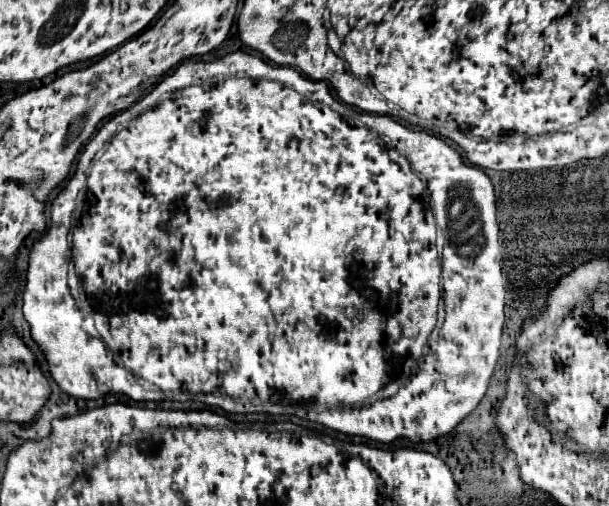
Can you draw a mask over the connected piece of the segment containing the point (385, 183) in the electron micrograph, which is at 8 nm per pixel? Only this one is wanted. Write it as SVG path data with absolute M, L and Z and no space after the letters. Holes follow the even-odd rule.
M238 50L238 51L235 51L235 52L231 52L231 54L227 54L227 55L225 55L225 56L223 56L223 57L220 57L220 58L215 58L215 59L213 59L213 62L193 62L193 60L187 60L187 62L183 62L183 64L181 64L181 66L177 66L177 70L175 70L175 72L173 72L173 74L169 74L169 76L165 76L165 80L163 80L163 82L159 82L159 84L157 84L157 86L155 86L155 88L153 88L153 90L151 90L151 92L149 92L149 94L145 94L145 96L143 96L143 98L141 98L141 100L139 100L139 102L135 102L135 104L133 104L133 106L131 106L131 108L127 108L127 110L123 110L123 112L121 112L121 114L117 114L117 116L113 116L113 118L111 118L111 120L109 120L109 122L107 122L107 124L105 124L105 126L103 126L103 128L101 128L101 130L99 130L99 132L97 132L97 134L95 134L95 138L93 138L93 142L91 142L91 144L89 144L89 146L87 146L87 150L83 150L83 156L81 156L81 158L79 158L79 168L85 168L85 172L75 172L75 176L73 176L73 178L71 178L71 180L69 180L69 182L67 182L67 186L65 186L65 190L63 190L63 194L59 194L59 196L57 196L57 198L55 198L55 202L53 202L53 210L51 210L51 228L49 228L49 230L47 230L47 232L45 232L45 234L43 234L43 236L41 236L41 238L39 238L39 240L37 240L37 242L35 242L35 246L33 246L33 250L31 250L31 258L29 258L29 270L31 270L31 272L27 272L27 275L26 275L26 285L25 285L25 291L24 291L24 294L23 294L23 315L24 315L24 317L25 317L25 320L27 320L27 322L29 322L29 326L31 326L31 336L33 336L33 340L35 340L35 342L37 342L37 344L39 344L39 346L41 346L41 348L43 348L43 352L45 352L45 356L47 356L47 362L49 362L49 370L51 370L51 376L53 376L53 380L55 380L55 382L57 382L57 384L59 384L59 386L61 386L61 390L63 390L63 392L67 392L67 394L69 394L69 396L73 396L73 398L81 398L81 400L83 400L83 398L85 398L85 394L87 394L87 400L93 400L93 398L99 398L99 396L105 396L105 394L109 394L109 392L105 392L105 390L117 390L117 392L115 392L115 394L127 394L127 396L129 396L129 398L133 398L133 400L137 400L137 402L145 402L145 400L153 400L153 402L159 402L159 401L163 401L163 400L167 400L167 399L169 399L169 400L183 400L183 402L185 402L185 400L197 400L197 401L200 401L200 402L205 402L205 404L206 404L206 405L208 405L208 406L211 406L211 407L218 407L218 408L221 408L221 409L223 409L223 410L224 410L224 411L225 411L225 412L237 412L237 413L238 413L238 414L239 414L239 413L240 413L240 414L242 414L242 413L251 413L251 412L269 412L269 414L275 414L275 412L281 412L281 414L291 414L291 412L293 412L293 410L301 410L301 408L305 408L305 414L303 414L303 418L305 418L305 420L313 420L313 422L319 422L319 424L325 424L325 426L326 426L326 427L327 427L327 428L331 428L331 430L334 430L334 431L337 431L337 432L341 432L341 433L343 433L343 434L351 434L351 436L365 436L365 438L369 438L369 440L375 440L375 442L381 442L381 444L389 444L389 442L393 442L393 440L395 440L395 438L407 438L407 440L411 440L411 442L431 442L431 440L437 440L437 438L439 438L439 436L445 436L445 434L449 434L449 432L451 432L451 430L453 430L453 428L455 428L455 426L457 426L457 424L459 424L459 422L461 422L461 420L463 420L463 418L465 418L465 416L467 416L467 414L471 414L471 412L473 412L473 410L475 410L475 406L477 406L477 404L479 404L479 402L481 402L481 398L483 398L483 396L485 396L485 390L487 390L487 384L489 384L489 378L491 378L491 376L493 376L493 370L495 370L495 364L497 364L497 360L499 360L499 346L501 346L501 330L503 330L503 322L505 322L505 314L503 314L503 306L505 306L505 282L503 282L503 272L501 272L501 257L502 257L502 255L501 255L501 253L502 253L502 245L501 245L501 242L500 242L500 235L499 235L499 233L500 233L500 228L499 228L499 226L497 226L497 220L495 220L495 194L493 194L493 186L491 186L491 180L489 180L489 176L487 176L487 174L485 174L485 172L483 172L483 170L481 170L481 168L475 168L475 166L471 166L471 164L467 164L467 162L463 162L463 160L461 160L461 156L459 156L459 152L455 152L455 150L453 150L453 148L451 148L451 146L447 146L447 144L445 144L445 142L443 142L443 140L439 140L439 138L435 138L435 136L431 136L431 134L427 134L427 132L421 132L421 130L413 130L413 128L407 128L407 126L403 126L403 124L399 124L399 122L395 122L395 120L393 120L393 118L389 118L389 116L373 116L373 114L361 114L361 112L359 112L359 110L353 110L353 108L351 108L351 106L347 106L347 104L343 104L343 102L339 102L339 100L335 100L335 98L333 98L333 96L331 96L331 92L329 92L329 88L327 88L327 84L325 84L325 82L313 82L313 80L309 80L309 78L303 78L303 76L301 76L301 74L299 74L299 72L295 72L295 70L293 70L293 68L287 68L287 66L271 66L271 64L267 64L267 62L263 62L263 58L259 58L259 56L256 56L256 55L254 55L254 54L253 54L253 53L249 53L249 52L246 52L246 51L243 51L243 50ZM419 172L421 172L421 176L425 176L425 178L427 178L427 188L429 188L429 193L428 193L428 192L427 192L427 191L426 191L426 190L425 190L425 185L424 185L424 190L423 190L423 184L421 184L421 180L419 180ZM430 194L431 194L431 200L433 200L433 212L435 212L435 220L437 220L437 226L439 226L439 228L441 228L441 230L443 230L443 236L445 236L445 248L443 248L443 255L442 255L442 253L441 253L441 254L439 254L439 252L438 252L438 251L437 251L437 248L436 248L436 244L435 244L435 243L436 243L436 239L437 239L437 232L438 232L438 228L437 228L437 226L435 226L435 220L429 220L429 218L427 218L427 214L425 214L425 209L429 209L429 208L431 208L431 204L430 204L430 196L429 196L429 195L430 195ZM446 312L447 312L447 314L445 314L445 322L443 322L443 326L441 326L441 332L439 332L439 342L437 342L437 347L429 347L429 350L427 350L427 352L426 352L426 353L425 353L425 354L424 354L424 356L423 356L423 348L425 348L425 344L427 344L427 343L428 343L428 339L429 339L429 334L431 334L431 330L433 330L433 328L435 328L435 326L436 326L436 325L437 325L437 313L446 313ZM415 366L419 366L419 370L417 370L417 372L415 372L415 374L413 374L413 368L415 368ZM339 382L345 382L345 388L347 388L347 390L339 390Z

